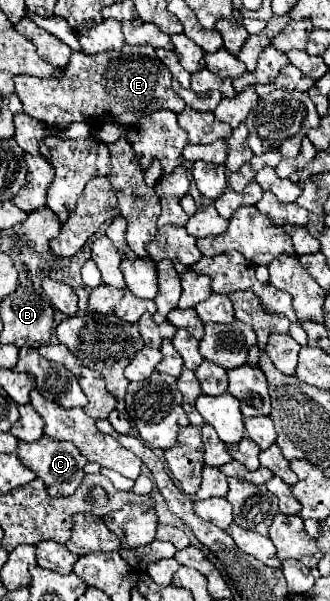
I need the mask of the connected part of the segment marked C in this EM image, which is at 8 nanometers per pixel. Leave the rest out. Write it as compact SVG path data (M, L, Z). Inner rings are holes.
M46 436L42 440L36 440L36 442L22 442L20 440L18 456L28 468L32 468L44 480L46 490L48 490L50 496L70 496L78 488L82 478L84 478L84 470L82 468L86 464L86 458L70 442L50 440Z

